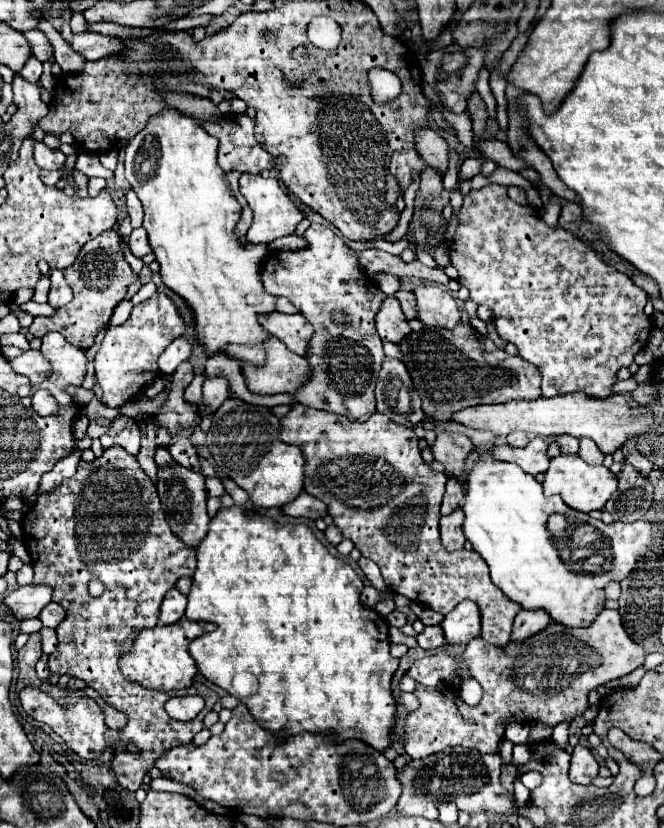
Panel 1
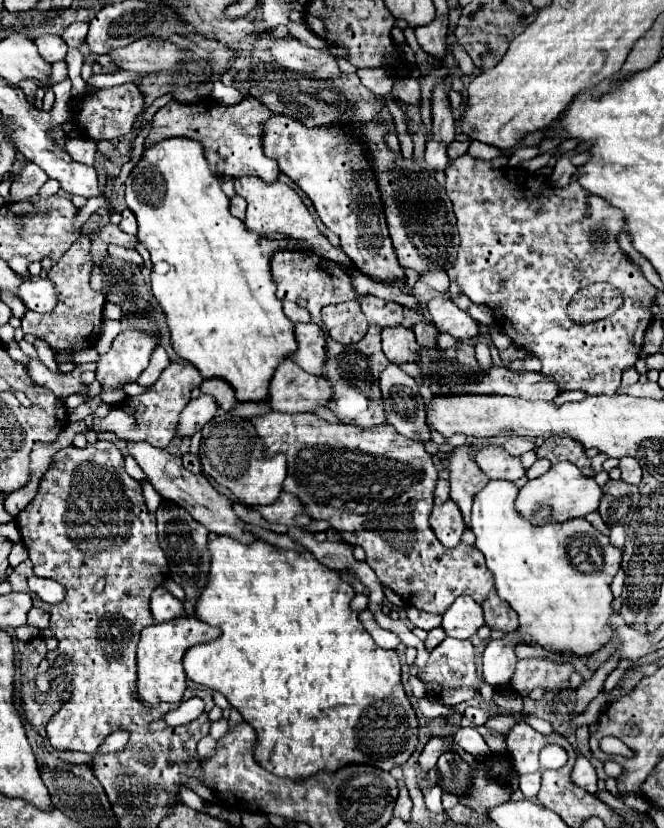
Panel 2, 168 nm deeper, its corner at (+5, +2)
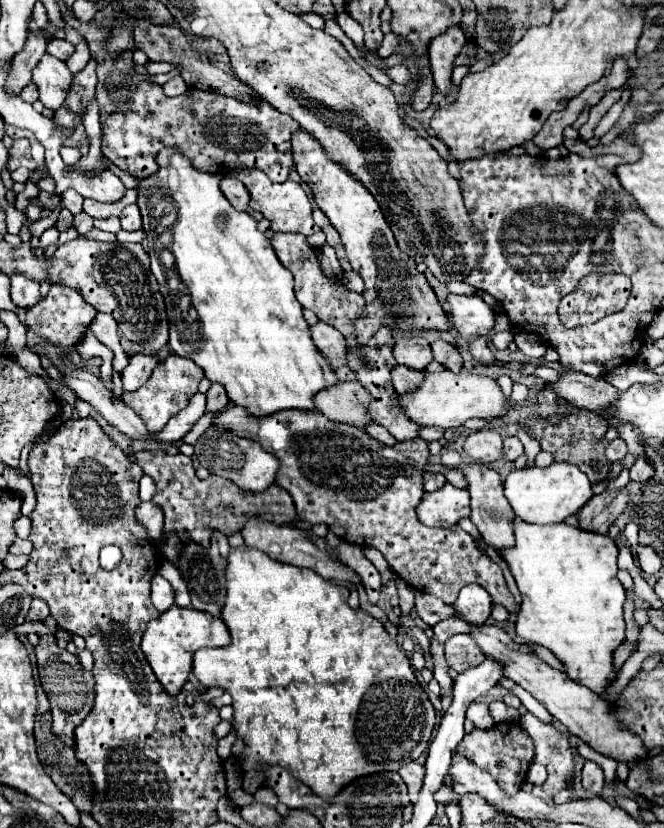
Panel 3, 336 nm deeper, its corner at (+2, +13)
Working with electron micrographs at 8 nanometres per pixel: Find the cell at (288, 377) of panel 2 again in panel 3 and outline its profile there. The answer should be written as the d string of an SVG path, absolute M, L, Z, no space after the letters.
M356 380L342 382L338 386L326 388L314 396L316 410L320 410L328 420L342 422L366 430L372 424L372 416L368 414L370 392L364 390Z

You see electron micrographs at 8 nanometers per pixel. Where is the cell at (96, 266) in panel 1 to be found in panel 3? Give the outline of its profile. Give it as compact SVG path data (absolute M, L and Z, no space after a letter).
M56 284L56 286L50 286L48 296L40 304L26 310L26 326L34 330L38 336L46 338L48 342L58 344L60 348L70 348L80 342L80 338L84 336L84 330L88 328L94 316L96 316L96 310L90 304L86 304L76 290Z

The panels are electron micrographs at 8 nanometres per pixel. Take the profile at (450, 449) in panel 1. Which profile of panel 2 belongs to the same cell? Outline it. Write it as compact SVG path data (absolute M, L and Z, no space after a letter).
M469 443L453 447L453 451L447 453L447 469L449 469L449 481L451 481L451 499L461 509L465 525L469 527L473 495L487 485L489 477L471 459Z

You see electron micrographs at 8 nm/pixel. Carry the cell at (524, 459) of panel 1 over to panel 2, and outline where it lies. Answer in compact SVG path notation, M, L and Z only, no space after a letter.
M489 445L475 453L475 463L489 479L519 479L525 475L525 467L519 457L507 453L501 445Z

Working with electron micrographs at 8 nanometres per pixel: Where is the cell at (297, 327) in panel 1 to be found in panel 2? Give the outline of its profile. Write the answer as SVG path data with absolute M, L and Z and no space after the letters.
M295 323L295 341L297 349L291 353L293 361L303 367L307 373L321 375L325 363L325 335L315 323Z

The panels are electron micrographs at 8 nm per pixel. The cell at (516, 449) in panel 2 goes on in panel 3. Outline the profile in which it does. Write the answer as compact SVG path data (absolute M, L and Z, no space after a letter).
M512 436L512 438L504 440L504 450L502 452L504 452L504 460L506 462L514 462L518 456L524 454L524 446L516 436Z

